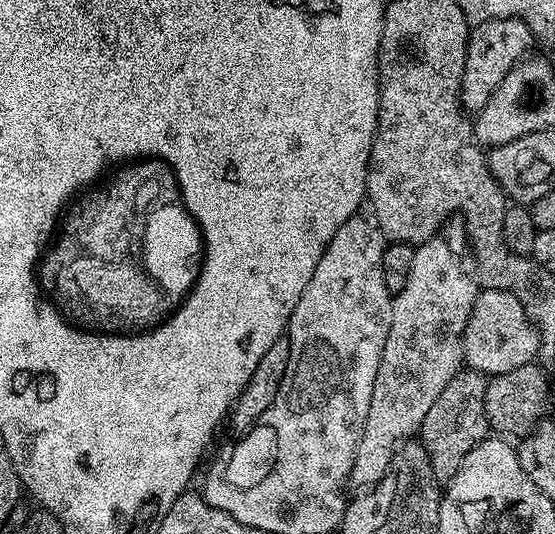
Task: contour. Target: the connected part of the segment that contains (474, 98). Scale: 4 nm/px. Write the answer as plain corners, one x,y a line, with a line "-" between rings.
496,17
484,23
474,24
467,37
467,52
465,53
465,69
461,77
459,100
468,113
478,113
485,109
486,103
493,97
519,51
527,43
527,30
522,24
510,22
505,17

